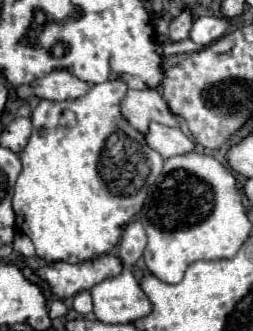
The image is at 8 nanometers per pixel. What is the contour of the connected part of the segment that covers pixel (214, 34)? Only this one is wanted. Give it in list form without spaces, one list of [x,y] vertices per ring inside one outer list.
[[[203,16],[197,18],[193,28],[191,28],[191,40],[197,44],[211,44],[225,36],[229,30],[229,20],[227,18],[213,18],[213,16]]]

